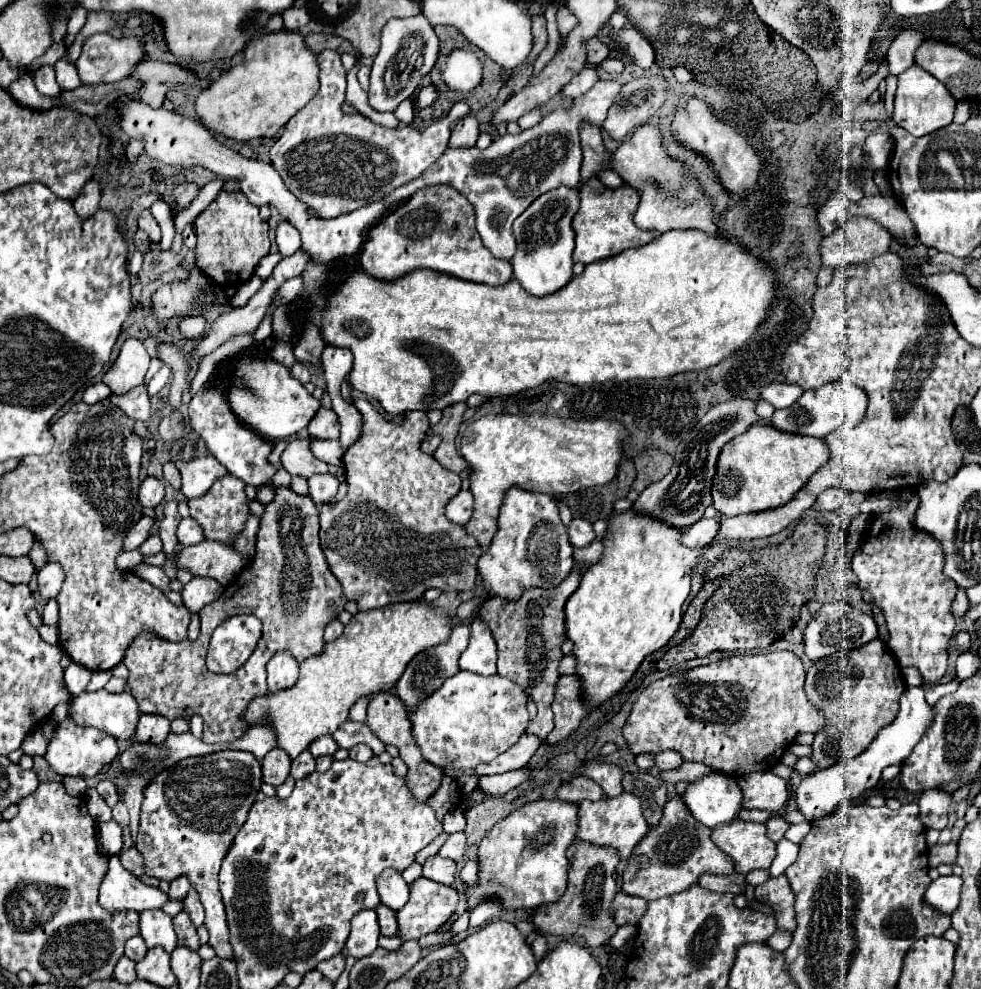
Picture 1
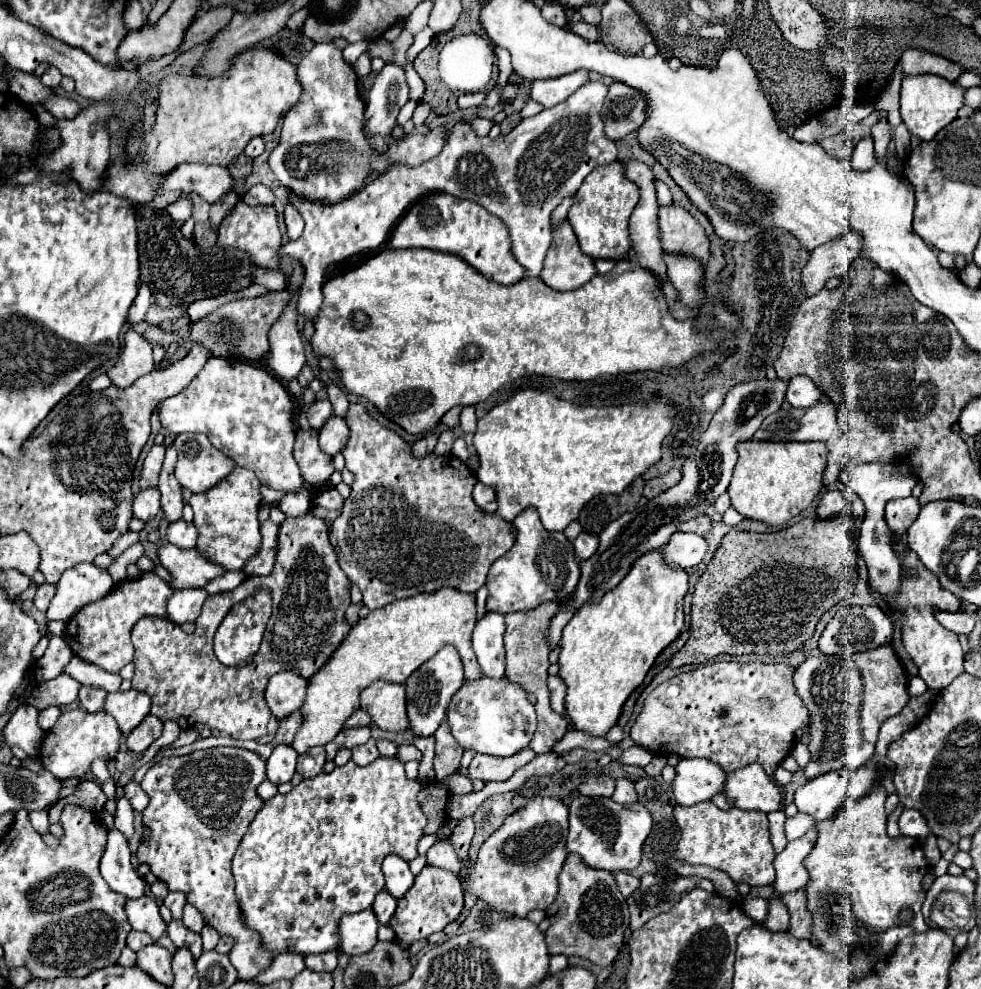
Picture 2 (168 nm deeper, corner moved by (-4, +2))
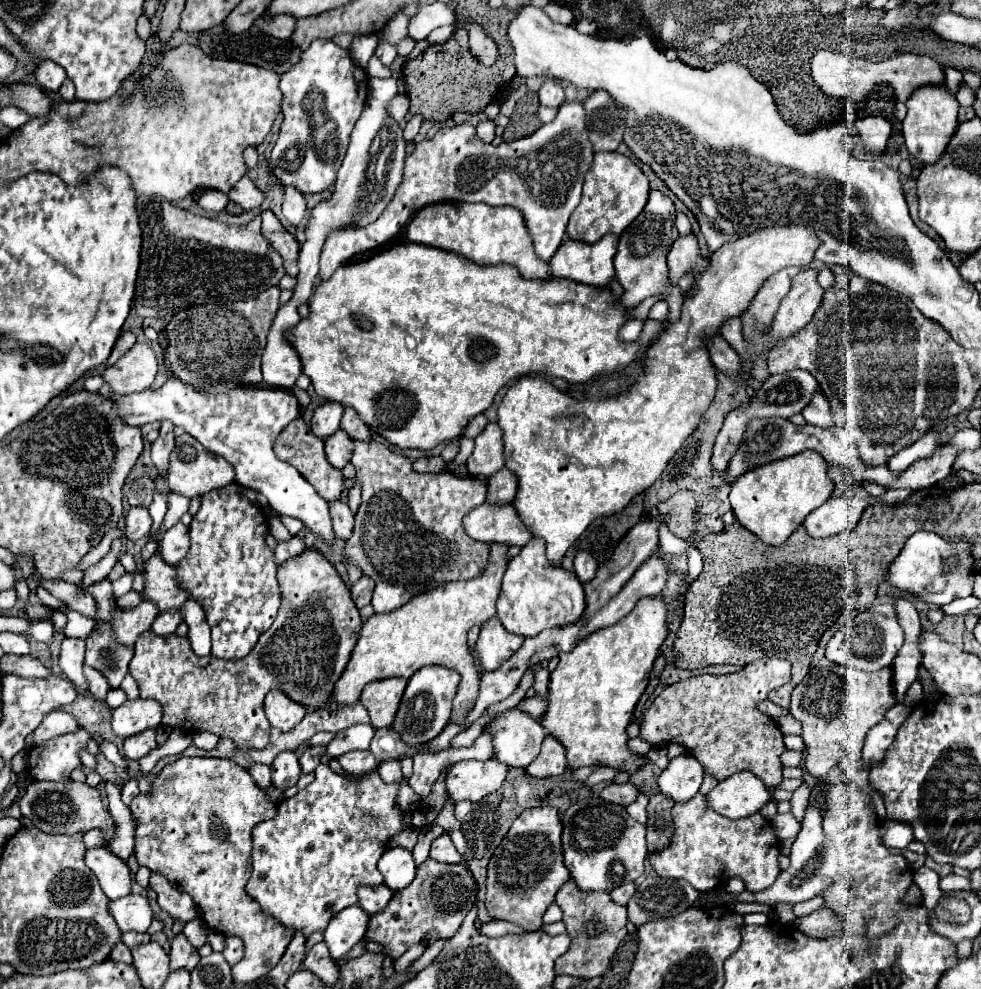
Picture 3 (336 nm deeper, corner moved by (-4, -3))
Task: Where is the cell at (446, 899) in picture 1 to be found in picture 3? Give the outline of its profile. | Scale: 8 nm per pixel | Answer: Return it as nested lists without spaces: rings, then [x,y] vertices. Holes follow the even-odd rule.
[[[428,858],[418,866],[412,884],[408,888],[402,888],[402,892],[394,892],[388,908],[370,916],[368,932],[364,938],[368,942],[380,944],[384,948],[382,954],[390,956],[392,960],[402,956],[412,944],[418,944],[430,930],[438,932],[440,940],[448,940],[456,934],[464,916],[476,904],[476,894],[476,878],[464,864],[444,864]]]

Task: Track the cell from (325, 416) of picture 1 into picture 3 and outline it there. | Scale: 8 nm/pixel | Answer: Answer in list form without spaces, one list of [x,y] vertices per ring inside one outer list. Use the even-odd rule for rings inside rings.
[[[340,430],[340,432],[336,432],[336,436],[330,436],[328,440],[324,440],[324,444],[326,444],[328,462],[334,468],[342,470],[352,458],[352,448],[354,448],[352,438],[344,430]]]

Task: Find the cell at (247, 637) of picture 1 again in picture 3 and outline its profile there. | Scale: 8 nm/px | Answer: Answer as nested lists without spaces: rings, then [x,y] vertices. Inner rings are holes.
[[[228,484],[226,488],[212,490],[202,496],[198,514],[190,524],[190,550],[180,564],[176,564],[176,582],[188,592],[190,600],[200,602],[206,614],[206,622],[212,630],[212,656],[214,658],[244,658],[256,646],[260,634],[264,634],[280,606],[280,590],[276,582],[274,552],[266,544],[268,524],[264,514],[240,492],[238,484]]]

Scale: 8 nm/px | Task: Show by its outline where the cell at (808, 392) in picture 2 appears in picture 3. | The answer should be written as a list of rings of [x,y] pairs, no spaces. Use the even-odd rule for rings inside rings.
[[[816,394],[812,398],[812,402],[804,408],[804,418],[808,424],[812,426],[820,426],[820,428],[834,428],[834,414],[832,408],[828,406],[828,400],[822,394]]]

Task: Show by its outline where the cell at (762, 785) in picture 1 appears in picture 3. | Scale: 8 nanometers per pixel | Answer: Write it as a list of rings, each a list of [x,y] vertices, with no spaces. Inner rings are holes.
[[[742,772],[718,782],[706,794],[706,800],[708,806],[722,816],[746,818],[770,800],[770,790],[752,772]]]

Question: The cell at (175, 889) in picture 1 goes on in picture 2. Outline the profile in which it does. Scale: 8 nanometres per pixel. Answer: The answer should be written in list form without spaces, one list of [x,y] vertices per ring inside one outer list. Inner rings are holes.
[[[168,893],[168,897],[164,899],[164,905],[172,911],[174,919],[180,919],[182,917],[184,903],[186,903],[186,895],[180,895],[180,893]]]

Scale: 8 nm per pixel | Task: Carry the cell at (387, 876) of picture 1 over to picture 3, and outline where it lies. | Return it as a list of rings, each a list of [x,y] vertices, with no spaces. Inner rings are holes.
[[[388,848],[388,852],[384,852],[384,856],[378,860],[378,870],[390,890],[402,890],[414,880],[416,864],[410,850]]]

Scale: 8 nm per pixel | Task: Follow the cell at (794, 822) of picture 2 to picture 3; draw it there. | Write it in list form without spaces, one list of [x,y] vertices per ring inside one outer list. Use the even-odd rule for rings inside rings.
[[[786,812],[786,814],[776,814],[776,816],[772,818],[772,826],[774,826],[776,836],[778,836],[780,840],[786,840],[786,838],[796,836],[796,834],[800,832],[800,824],[796,822],[796,818],[794,818],[790,812]]]

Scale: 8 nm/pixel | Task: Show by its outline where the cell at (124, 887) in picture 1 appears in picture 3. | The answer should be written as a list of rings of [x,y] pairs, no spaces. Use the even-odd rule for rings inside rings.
[[[86,848],[84,862],[96,874],[104,894],[110,900],[130,894],[130,870],[116,854],[106,848]]]

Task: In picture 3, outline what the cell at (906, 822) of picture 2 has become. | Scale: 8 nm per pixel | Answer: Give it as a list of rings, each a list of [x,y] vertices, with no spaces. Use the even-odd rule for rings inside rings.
[[[888,820],[888,824],[882,826],[882,844],[886,848],[906,848],[912,842],[912,826],[896,820]]]

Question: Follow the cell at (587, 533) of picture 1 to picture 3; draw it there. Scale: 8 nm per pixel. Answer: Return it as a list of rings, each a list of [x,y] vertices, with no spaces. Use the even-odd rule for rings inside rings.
[[[578,552],[576,558],[574,558],[574,570],[576,570],[576,576],[578,580],[584,584],[588,580],[592,580],[592,576],[596,576],[596,560],[592,558],[592,554],[588,552]]]

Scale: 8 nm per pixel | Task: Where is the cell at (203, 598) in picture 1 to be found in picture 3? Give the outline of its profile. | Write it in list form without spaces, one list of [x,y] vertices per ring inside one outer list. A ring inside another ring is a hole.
[[[164,612],[164,614],[160,614],[160,616],[154,620],[154,624],[152,624],[150,630],[152,630],[156,636],[168,636],[168,634],[172,634],[172,632],[178,628],[180,622],[182,622],[180,612]]]

